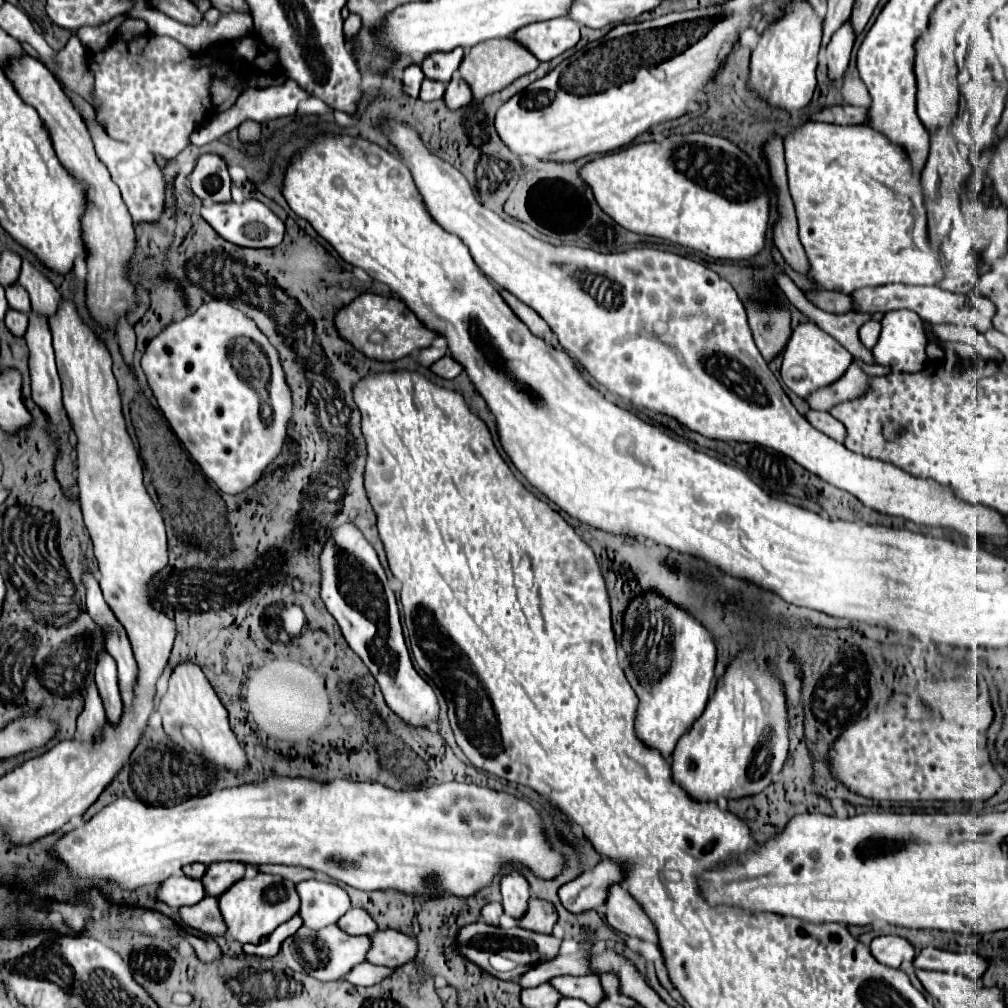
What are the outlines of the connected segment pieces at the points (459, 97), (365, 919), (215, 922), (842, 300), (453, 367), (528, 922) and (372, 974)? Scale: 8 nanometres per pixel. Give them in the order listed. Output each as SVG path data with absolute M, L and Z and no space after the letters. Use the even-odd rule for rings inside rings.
M455 74L451 78L451 82L447 84L445 102L447 102L447 106L451 110L461 108L461 106L467 106L471 102L471 88L469 88L469 84L459 74Z
M351 908L349 912L345 912L339 918L337 924L347 934L367 934L369 936L369 934L373 934L377 930L377 924L371 918L371 914L367 910L361 910L361 908Z
M207 896L199 904L183 906L179 908L179 916L183 924L205 932L207 936L225 936L227 926L223 922L223 916L217 906L217 898Z
M823 290L823 294L805 294L805 298L815 304L821 310L827 312L835 312L835 314L845 314L849 310L853 310L853 302L849 296L839 294L839 292L827 292Z
M445 356L445 358L437 360L437 362L431 366L431 372L433 372L435 376L439 376L439 378L445 378L445 380L451 380L451 378L459 376L461 370L463 370L461 364L457 364L451 356Z
M531 898L529 900L529 910L519 920L519 926L527 928L527 930L533 930L533 932L541 932L541 934L551 934L555 922L557 922L555 906L547 900Z
M359 964L355 966L349 974L347 980L355 986L375 986L377 982L381 982L383 978L391 976L395 972L395 968L387 968L387 966L375 966L375 964Z

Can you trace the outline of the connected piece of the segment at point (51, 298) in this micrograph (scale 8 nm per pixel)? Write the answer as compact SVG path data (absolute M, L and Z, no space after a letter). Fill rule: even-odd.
M23 260L19 284L29 292L33 312L37 312L39 316L45 316L45 318L49 318L49 316L53 316L57 312L59 302L61 302L59 292L47 280L47 276L41 274L39 270L35 270L35 266L31 262L27 262L27 260Z

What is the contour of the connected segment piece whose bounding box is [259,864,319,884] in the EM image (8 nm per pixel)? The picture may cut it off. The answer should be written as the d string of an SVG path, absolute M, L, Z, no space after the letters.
M271 864L271 866L259 866L261 872L267 874L279 874L287 880L293 880L295 884L303 882L303 880L311 880L311 878L319 878L319 874L315 870L303 868L303 866L285 866L285 864Z

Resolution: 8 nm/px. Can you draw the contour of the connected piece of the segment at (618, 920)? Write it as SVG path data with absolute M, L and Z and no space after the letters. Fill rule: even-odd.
M615 886L609 892L607 898L607 922L631 936L631 938L639 938L639 940L647 940L651 944L655 944L659 948L659 938L657 938L657 928L651 922L651 918L645 914L645 910L639 906L639 902L621 886Z

